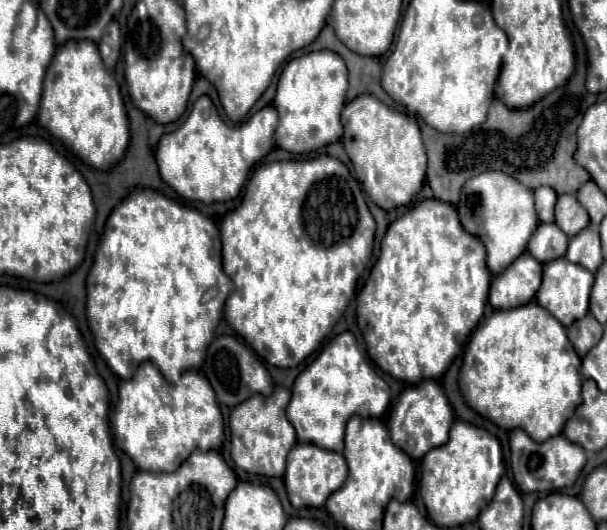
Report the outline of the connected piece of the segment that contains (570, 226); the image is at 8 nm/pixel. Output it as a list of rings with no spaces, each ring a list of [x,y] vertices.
[[[560,195],[556,203],[556,225],[568,235],[574,237],[578,231],[588,227],[590,217],[586,209],[578,203],[576,195]]]

